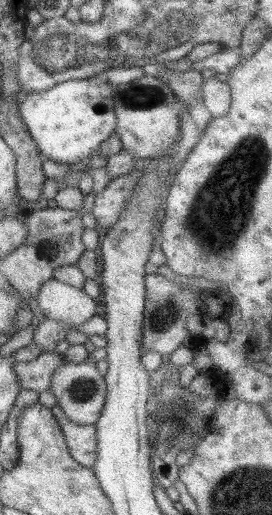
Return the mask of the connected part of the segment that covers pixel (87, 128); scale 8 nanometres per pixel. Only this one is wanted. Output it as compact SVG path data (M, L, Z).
M100 75L63 81L50 89L23 97L19 115L45 157L72 166L89 159L115 133L118 120L114 112L114 93L114 85Z

